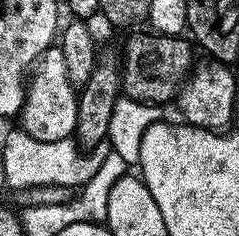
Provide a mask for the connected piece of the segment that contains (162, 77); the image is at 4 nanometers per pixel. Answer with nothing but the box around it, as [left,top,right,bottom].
[121,34,195,105]

